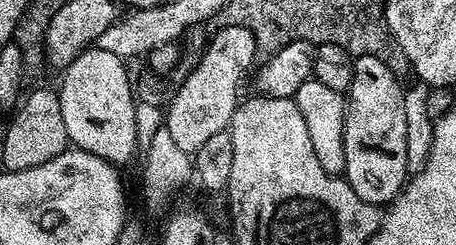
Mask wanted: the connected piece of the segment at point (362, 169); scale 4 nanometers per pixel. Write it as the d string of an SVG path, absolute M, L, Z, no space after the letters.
M366 53L363 57L355 57L355 78L349 90L349 104L347 107L347 126L345 127L345 163L347 164L345 170L345 179L353 187L353 191L357 191L357 195L365 203L370 205L378 205L380 207L386 206L388 203L395 200L400 193L403 192L403 186L409 177L409 170L407 168L407 124L405 123L405 99L403 94L405 92L404 86L399 86L399 81L395 78L395 73L386 65L382 56L374 53Z

